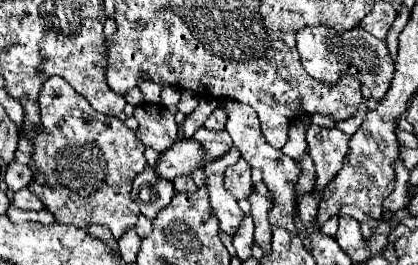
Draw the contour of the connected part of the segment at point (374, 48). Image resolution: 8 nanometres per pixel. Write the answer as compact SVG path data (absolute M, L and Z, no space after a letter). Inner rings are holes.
M323 25L303 27L301 31L297 31L297 49L299 49L305 71L323 83L335 83L339 79L341 71L349 71L363 85L369 87L371 95L375 99L381 99L391 85L395 61L389 55L387 43L373 37L371 33L367 33L361 27L343 31L343 33L337 33L335 29L329 29Z

